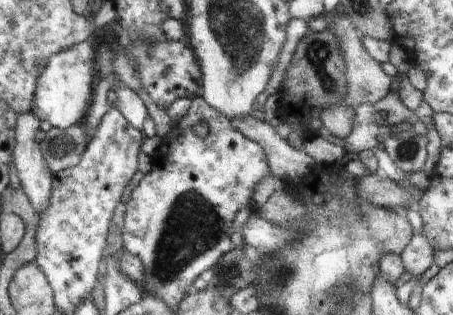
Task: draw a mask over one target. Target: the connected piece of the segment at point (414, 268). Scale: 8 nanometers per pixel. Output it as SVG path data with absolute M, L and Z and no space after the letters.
M414 234L406 248L401 252L403 267L413 277L424 274L434 263L433 246L424 234Z

